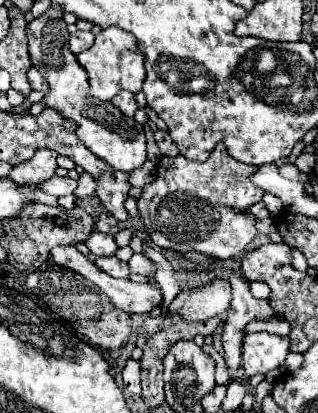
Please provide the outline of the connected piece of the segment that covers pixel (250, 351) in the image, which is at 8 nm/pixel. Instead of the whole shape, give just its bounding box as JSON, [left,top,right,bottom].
[243,333,289,377]

